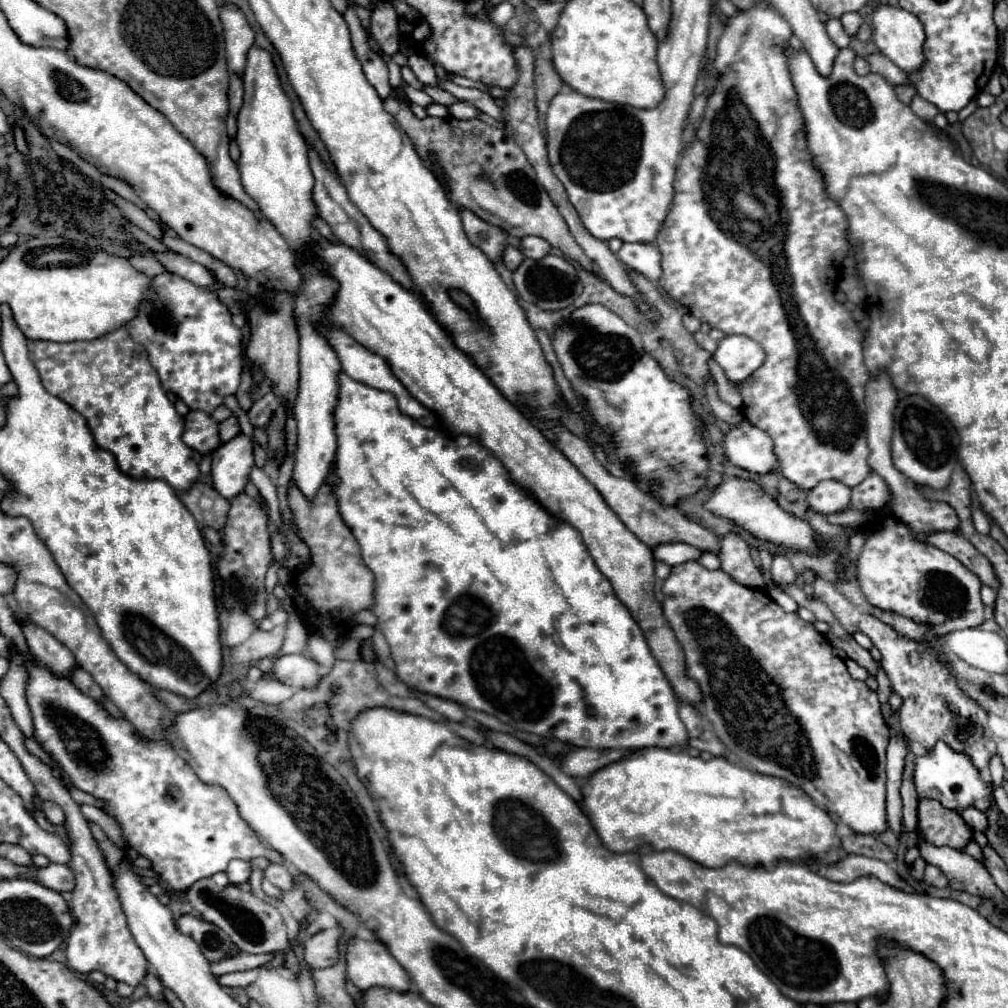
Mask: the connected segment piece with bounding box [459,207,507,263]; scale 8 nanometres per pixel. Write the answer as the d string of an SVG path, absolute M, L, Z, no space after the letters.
M459 207L461 219L463 219L463 229L469 237L469 241L479 247L493 263L501 261L505 249L507 249L507 235L503 233L503 229L483 221L481 217L477 217L475 213L471 213L465 207Z

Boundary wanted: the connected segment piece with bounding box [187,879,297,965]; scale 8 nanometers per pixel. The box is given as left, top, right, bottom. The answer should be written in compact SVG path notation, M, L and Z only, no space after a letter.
M199 879L197 883L193 883L189 887L187 901L191 903L193 911L201 919L223 929L241 951L245 951L245 953L283 951L287 955L287 965L297 963L297 959L289 947L289 939L287 939L287 931L285 931L281 913L271 903L255 897L251 891L245 891L243 887L233 885L229 881L227 881L227 887L219 887L213 879Z

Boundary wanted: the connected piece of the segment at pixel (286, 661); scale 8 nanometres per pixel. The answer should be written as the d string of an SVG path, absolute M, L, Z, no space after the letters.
M281 655L281 657L277 657L273 661L271 671L265 673L265 675L275 677L277 681L281 681L285 685L291 685L291 687L307 687L307 689L309 687L315 687L317 681L321 679L319 677L319 665L315 661L311 661L309 657L305 657L305 655Z

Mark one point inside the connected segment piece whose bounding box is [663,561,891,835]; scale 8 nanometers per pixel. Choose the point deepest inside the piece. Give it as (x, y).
(774, 693)

